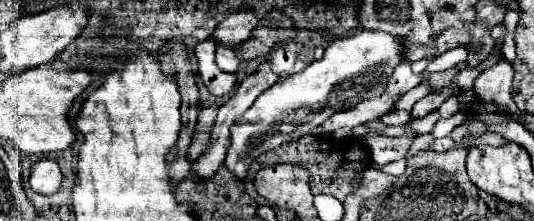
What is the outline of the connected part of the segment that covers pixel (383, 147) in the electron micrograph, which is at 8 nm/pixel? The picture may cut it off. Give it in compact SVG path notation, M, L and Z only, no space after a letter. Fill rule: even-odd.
M406 125L406 133L402 137L374 137L372 133L368 133L366 145L370 147L370 153L374 153L372 159L378 165L384 165L384 163L404 159L416 135L418 133L410 125Z

